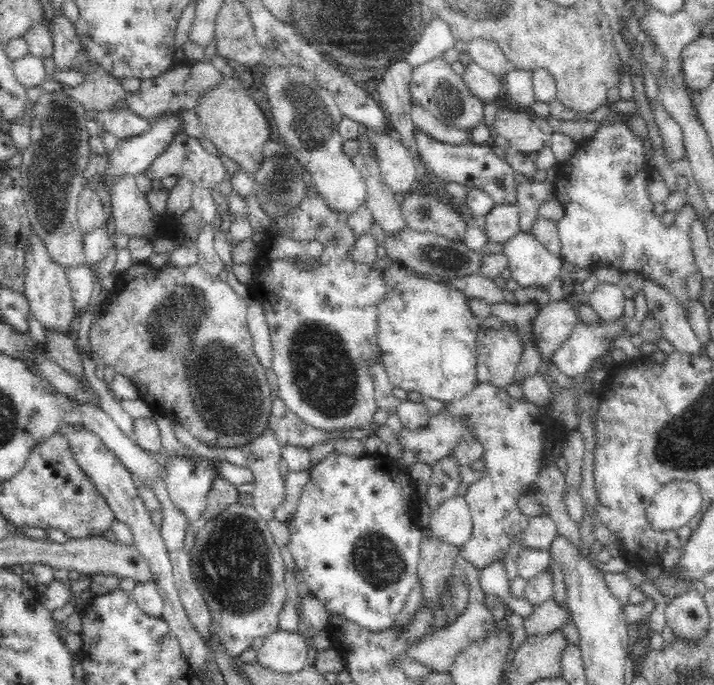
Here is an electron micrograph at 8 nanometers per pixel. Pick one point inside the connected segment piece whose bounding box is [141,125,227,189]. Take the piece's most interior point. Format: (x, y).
(184, 155)

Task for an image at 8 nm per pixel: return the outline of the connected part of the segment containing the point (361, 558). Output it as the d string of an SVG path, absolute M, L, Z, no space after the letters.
M331 452L323 461L314 465L310 471L310 480L308 485L302 492L302 497L297 511L293 515L293 519L288 520L288 528L290 529L291 539L287 544L291 556L295 560L295 564L300 568L304 582L310 590L309 594L315 596L330 613L330 616L340 616L349 623L354 623L358 627L362 627L365 631L374 634L387 631L400 611L407 603L408 595L417 585L417 566L421 559L421 543L422 543L422 525L419 522L418 510L420 508L420 494L417 491L416 483L408 474L406 468L400 467L390 457L382 453L380 455L364 454L354 458L339 452Z

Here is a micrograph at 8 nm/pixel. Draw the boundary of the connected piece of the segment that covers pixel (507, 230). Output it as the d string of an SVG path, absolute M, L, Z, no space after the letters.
M518 204L494 205L489 210L488 214L478 223L482 226L487 243L502 245L519 232L516 212L518 212Z

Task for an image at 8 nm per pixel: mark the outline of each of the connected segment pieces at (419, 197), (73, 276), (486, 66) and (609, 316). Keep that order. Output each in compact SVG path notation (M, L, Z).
M439 188L432 193L412 191L401 204L406 225L420 232L433 232L453 241L462 241L469 223L447 203Z
M86 262L78 264L78 266L64 267L66 278L73 292L74 307L76 308L76 316L80 316L90 302L92 289L94 286L93 269Z
M471 40L464 42L464 50L472 56L472 63L480 66L486 73L496 77L498 90L504 90L505 76L510 69L509 62L504 58L500 47L488 41Z
M600 281L586 297L586 301L602 320L614 320L616 316L620 316L624 300L625 296L617 285Z

